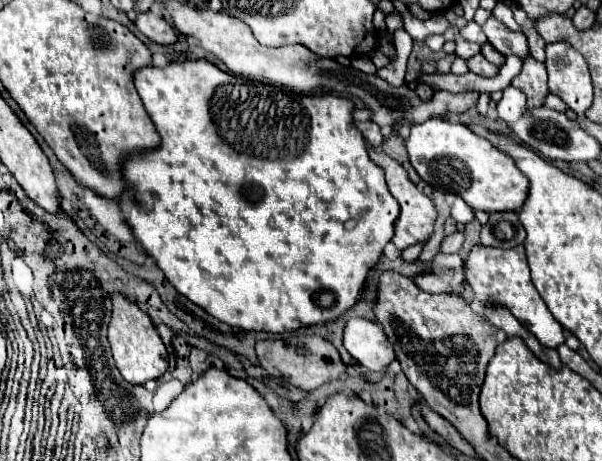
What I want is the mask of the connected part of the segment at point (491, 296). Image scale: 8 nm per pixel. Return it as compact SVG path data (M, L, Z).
M476 244L464 260L464 282L472 288L476 300L480 300L482 306L496 304L508 308L514 314L514 318L518 318L520 324L538 338L542 346L558 348L560 344L566 342L564 328L556 322L556 318L552 316L552 312L548 310L548 306L544 304L544 300L540 298L538 290L530 280L530 268L526 262L524 246L504 250Z

